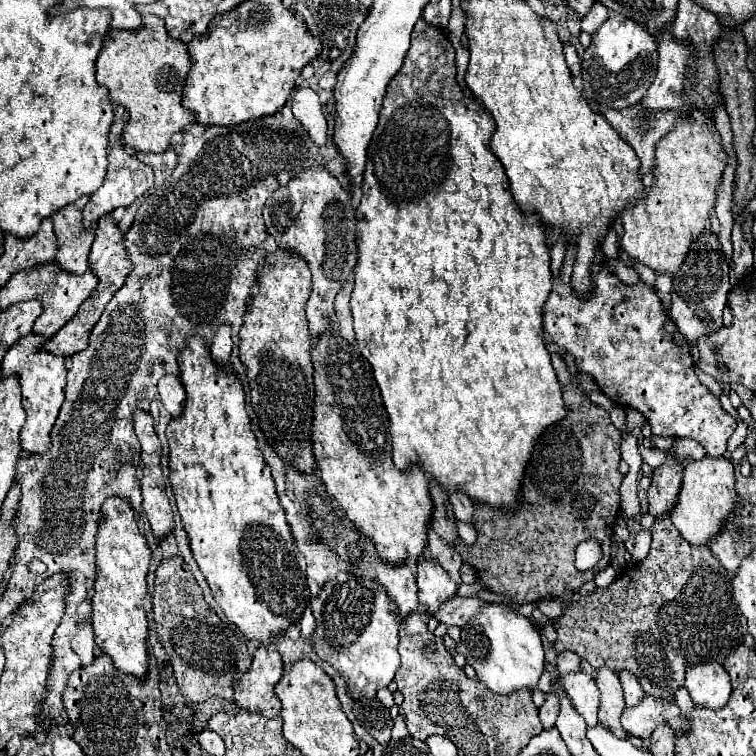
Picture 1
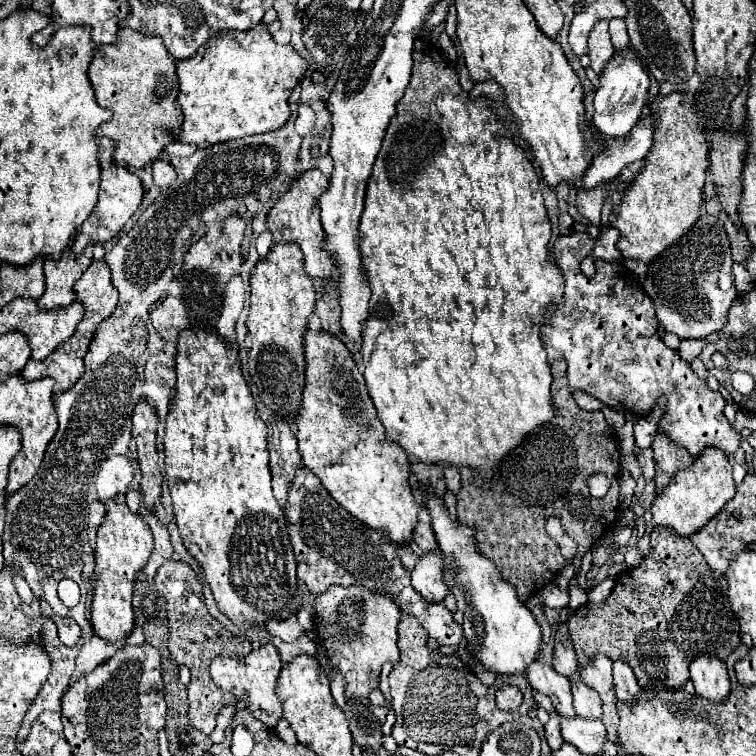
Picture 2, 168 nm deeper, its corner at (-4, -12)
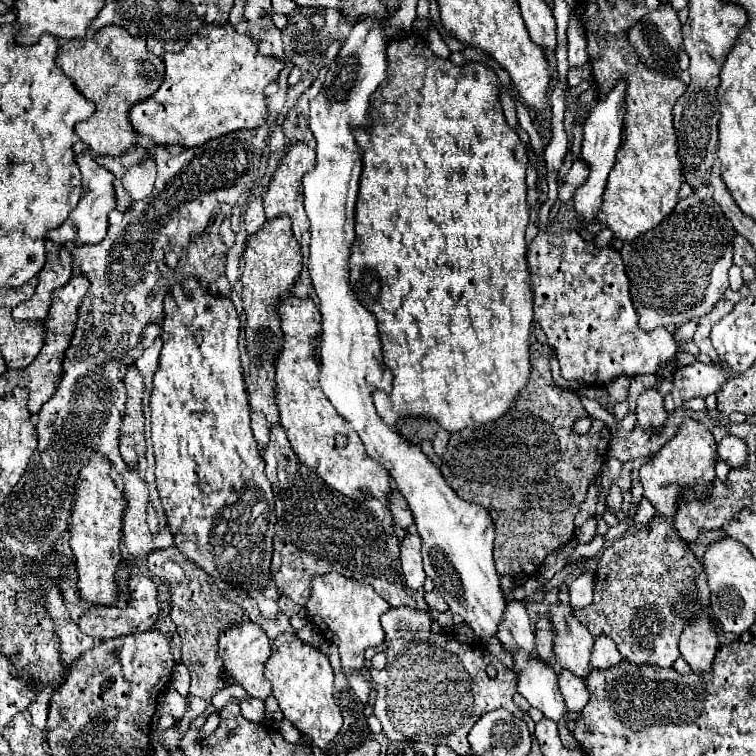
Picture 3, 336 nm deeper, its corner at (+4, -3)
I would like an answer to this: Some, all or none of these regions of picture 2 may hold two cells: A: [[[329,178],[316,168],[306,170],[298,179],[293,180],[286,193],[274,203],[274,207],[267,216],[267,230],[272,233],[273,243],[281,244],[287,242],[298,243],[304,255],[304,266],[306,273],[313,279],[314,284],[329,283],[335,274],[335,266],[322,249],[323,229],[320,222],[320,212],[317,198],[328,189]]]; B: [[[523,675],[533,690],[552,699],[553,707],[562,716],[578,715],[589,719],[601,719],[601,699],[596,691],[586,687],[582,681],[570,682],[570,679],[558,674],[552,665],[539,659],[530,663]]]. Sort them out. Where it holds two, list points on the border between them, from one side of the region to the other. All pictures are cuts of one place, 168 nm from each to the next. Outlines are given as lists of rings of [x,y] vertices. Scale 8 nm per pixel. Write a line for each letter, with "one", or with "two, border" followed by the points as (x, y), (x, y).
A: one
B: two, border (571, 682), (572, 706), (577, 714)

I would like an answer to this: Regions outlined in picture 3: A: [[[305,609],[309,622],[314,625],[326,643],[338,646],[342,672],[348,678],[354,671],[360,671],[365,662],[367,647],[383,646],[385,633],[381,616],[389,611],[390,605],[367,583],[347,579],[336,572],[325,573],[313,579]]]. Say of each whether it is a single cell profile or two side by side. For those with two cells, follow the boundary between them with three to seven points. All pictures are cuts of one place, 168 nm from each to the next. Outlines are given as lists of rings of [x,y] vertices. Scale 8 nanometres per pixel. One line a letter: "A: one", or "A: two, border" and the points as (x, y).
A: one

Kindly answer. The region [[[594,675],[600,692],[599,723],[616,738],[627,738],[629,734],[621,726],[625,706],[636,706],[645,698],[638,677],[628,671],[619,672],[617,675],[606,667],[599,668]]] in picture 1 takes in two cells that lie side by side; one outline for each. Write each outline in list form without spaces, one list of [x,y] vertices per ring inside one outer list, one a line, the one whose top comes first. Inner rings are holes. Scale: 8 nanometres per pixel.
[[[606,667],[599,668],[594,672],[594,675],[600,692],[599,723],[616,738],[627,738],[629,734],[621,726],[621,717],[625,710],[626,702],[619,675],[611,672],[610,668]]]
[[[623,671],[619,672],[619,678],[622,683],[626,706],[633,707],[641,704],[645,698],[645,693],[638,681],[638,677],[631,674],[631,672]]]

